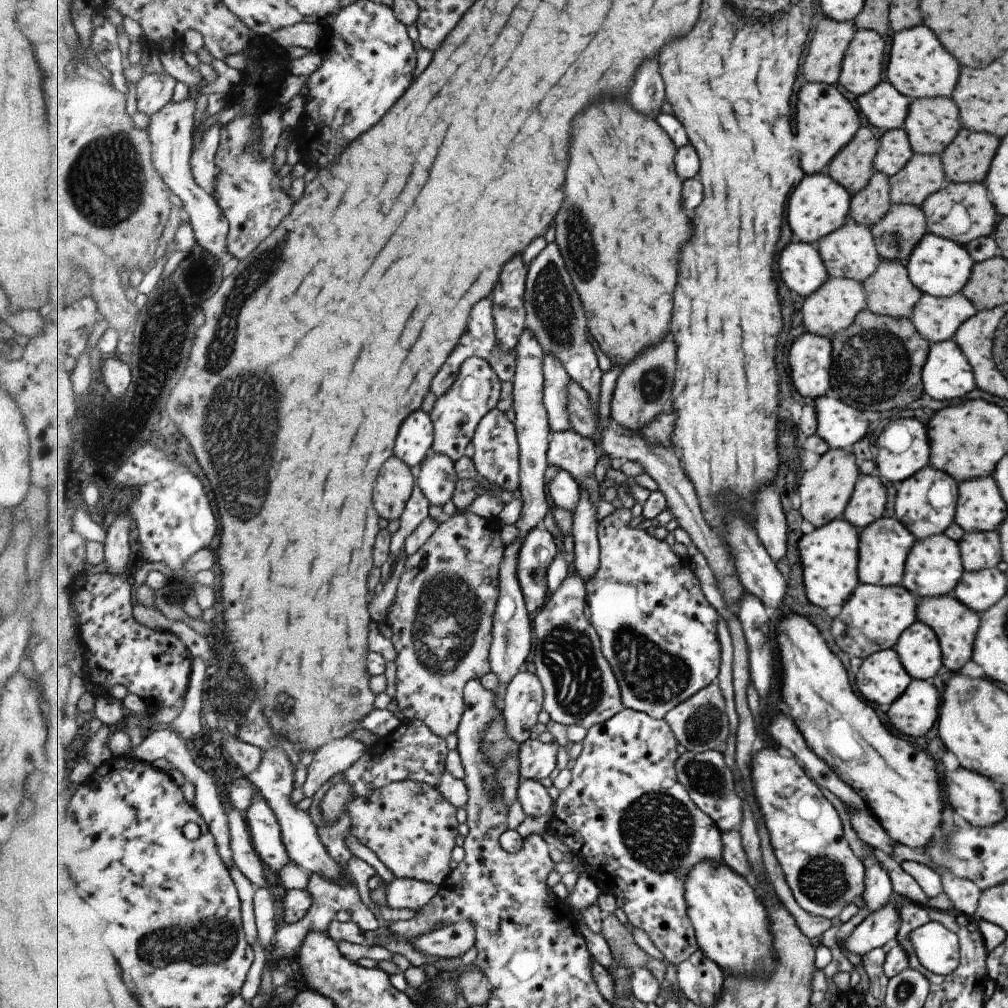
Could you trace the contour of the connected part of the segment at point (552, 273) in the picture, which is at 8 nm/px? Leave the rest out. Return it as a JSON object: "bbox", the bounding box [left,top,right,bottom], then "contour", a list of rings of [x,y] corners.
{"bbox":[525,242,601,406],"contour":[[[553,242],[549,244],[529,266],[528,279],[526,280],[526,295],[525,306],[527,311],[526,328],[531,329],[539,342],[543,345],[544,352],[554,352],[555,356],[565,365],[567,372],[572,376],[573,381],[577,381],[590,396],[592,406],[599,406],[599,400],[601,400],[601,368],[599,368],[599,360],[597,360],[597,354],[595,354],[595,348],[593,344],[587,340],[587,332],[591,334],[589,330],[589,321],[585,314],[585,309],[579,296],[578,290],[574,285],[571,274],[565,266],[565,260],[561,256],[561,250],[559,246]]]}

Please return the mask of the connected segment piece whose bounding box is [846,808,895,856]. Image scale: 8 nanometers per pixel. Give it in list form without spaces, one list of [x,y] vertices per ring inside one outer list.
[[[867,808],[858,811],[846,810],[849,824],[859,840],[864,841],[871,848],[882,850],[892,856],[892,846],[895,844],[879,823],[869,814]]]

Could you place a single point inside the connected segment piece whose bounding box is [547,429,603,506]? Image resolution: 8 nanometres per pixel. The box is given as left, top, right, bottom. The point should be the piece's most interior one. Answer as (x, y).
(577, 454)

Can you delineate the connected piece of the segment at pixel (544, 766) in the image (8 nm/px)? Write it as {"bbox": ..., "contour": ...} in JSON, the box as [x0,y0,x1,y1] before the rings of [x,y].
{"bbox":[519,740,559,780],"contour":[[[526,740],[519,747],[519,764],[523,779],[545,780],[557,768],[559,745],[541,740]]]}

